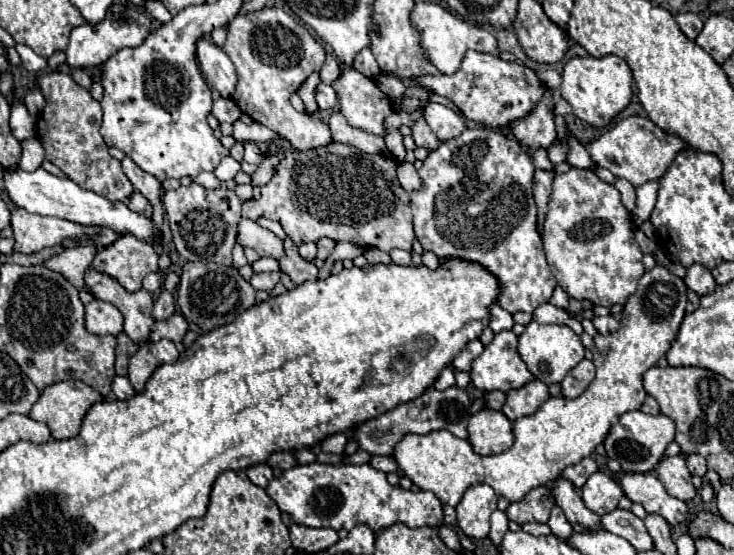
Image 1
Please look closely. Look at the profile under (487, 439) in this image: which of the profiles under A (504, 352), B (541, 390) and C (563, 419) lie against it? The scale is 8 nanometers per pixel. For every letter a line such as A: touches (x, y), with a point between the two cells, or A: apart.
A: apart
B: touches (507, 416)
C: touches (494, 453)

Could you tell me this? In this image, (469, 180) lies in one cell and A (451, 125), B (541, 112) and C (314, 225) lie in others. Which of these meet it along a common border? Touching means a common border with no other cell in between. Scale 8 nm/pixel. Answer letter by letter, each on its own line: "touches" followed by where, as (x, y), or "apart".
A: touches (454, 137)
B: touches (522, 145)
C: touches (412, 216)

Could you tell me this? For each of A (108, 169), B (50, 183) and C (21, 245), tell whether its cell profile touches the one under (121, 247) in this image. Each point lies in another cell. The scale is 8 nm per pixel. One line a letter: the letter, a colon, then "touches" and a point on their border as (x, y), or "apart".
A: apart
B: touches (137, 238)
C: touches (109, 244)

